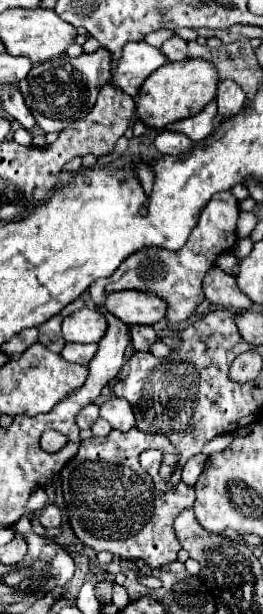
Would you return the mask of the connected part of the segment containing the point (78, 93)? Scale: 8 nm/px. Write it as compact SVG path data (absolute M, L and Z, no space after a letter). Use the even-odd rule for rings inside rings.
M100 48L94 54L82 54L78 58L68 58L66 62L80 72L80 76L62 76L62 58L54 58L50 62L38 64L30 70L30 74L18 82L18 88L26 100L28 110L36 118L36 124L48 132L62 132L72 122L84 118L96 102L100 88L110 80L110 52Z

